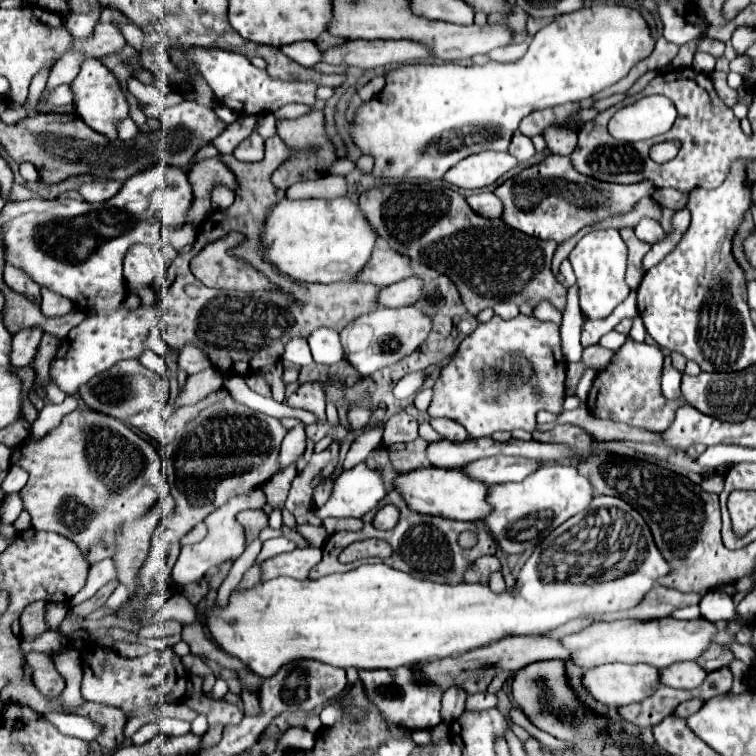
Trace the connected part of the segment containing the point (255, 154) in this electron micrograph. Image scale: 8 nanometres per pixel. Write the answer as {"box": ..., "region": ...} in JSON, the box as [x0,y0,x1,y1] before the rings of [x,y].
{"box":[234,133,264,161],"region":[[[252,133],[248,139],[244,139],[236,149],[234,149],[234,157],[238,161],[260,161],[264,157],[264,139],[256,133]]]}

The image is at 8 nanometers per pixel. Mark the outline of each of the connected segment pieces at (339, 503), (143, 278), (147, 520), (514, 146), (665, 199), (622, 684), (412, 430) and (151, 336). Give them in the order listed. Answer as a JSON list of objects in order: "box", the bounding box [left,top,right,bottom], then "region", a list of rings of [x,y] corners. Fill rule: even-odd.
[{"box":[320,463,386,517],"region":[[[366,463],[356,465],[350,471],[344,471],[338,481],[334,483],[334,493],[330,495],[328,503],[320,507],[324,517],[362,517],[370,509],[374,509],[386,497],[384,491],[384,475],[378,467],[368,467]]]},{"box":[124,245,156,295],"region":[[[144,245],[130,247],[128,255],[124,257],[124,279],[128,283],[128,291],[136,295],[138,289],[150,287],[154,273],[156,273],[156,261],[150,247]]]},{"box":[114,495,176,589],"region":[[[168,495],[168,497],[160,499],[156,503],[156,507],[152,507],[152,511],[148,511],[144,517],[122,527],[114,563],[118,567],[120,583],[124,583],[128,589],[134,589],[134,585],[136,585],[140,567],[150,553],[150,539],[152,539],[158,523],[164,517],[164,509],[166,509],[166,515],[170,515],[170,513],[174,513],[174,507],[176,507],[176,503]]]},{"box":[510,133,536,161],"region":[[[516,133],[512,137],[512,143],[510,143],[510,153],[518,159],[518,161],[528,161],[536,155],[536,149],[530,141],[530,137],[524,137],[522,133]]]},{"box":[654,189,688,211],"region":[[[664,189],[664,191],[654,191],[654,201],[658,201],[658,205],[662,207],[668,207],[668,209],[674,209],[674,211],[680,211],[684,209],[686,201],[688,201],[688,195],[680,193],[680,191],[672,191],[672,189]]]},{"box":[584,663,660,707],"region":[[[608,663],[584,671],[584,685],[598,701],[624,707],[650,697],[660,687],[660,671],[644,663]]]},{"box":[382,411,418,445],"region":[[[402,411],[386,423],[382,443],[384,445],[388,445],[388,443],[406,443],[406,441],[412,441],[416,437],[418,437],[418,421]]]},{"box":[146,333,166,355],"region":[[[148,333],[148,337],[146,337],[146,345],[148,345],[148,349],[156,351],[158,355],[164,355],[164,353],[166,353],[166,343],[164,343],[156,333]]]}]

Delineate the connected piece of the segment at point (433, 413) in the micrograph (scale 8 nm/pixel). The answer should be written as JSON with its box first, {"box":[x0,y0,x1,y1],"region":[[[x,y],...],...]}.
{"box":[428,315,566,439],"region":[[[494,315],[488,323],[478,325],[472,335],[468,335],[454,359],[440,371],[440,377],[434,385],[434,399],[428,407],[430,417],[446,417],[458,421],[472,439],[490,437],[494,431],[534,431],[536,413],[550,411],[562,413],[564,399],[564,381],[566,381],[566,359],[562,355],[560,327],[550,321],[540,321],[534,315],[518,315],[514,319],[502,319]]]}

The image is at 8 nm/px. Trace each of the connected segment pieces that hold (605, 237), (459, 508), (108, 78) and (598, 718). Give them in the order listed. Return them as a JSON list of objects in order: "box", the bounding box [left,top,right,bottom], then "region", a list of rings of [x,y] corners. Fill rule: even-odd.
[{"box":[570,229,630,319],"region":[[[600,229],[584,235],[570,253],[570,263],[578,279],[580,309],[588,319],[606,319],[618,303],[622,303],[630,287],[626,283],[626,261],[628,249],[616,229]]]},{"box":[396,469,494,521],"region":[[[416,469],[406,475],[400,475],[396,481],[396,489],[406,499],[406,503],[414,507],[414,511],[424,515],[442,515],[446,519],[456,521],[484,521],[494,509],[488,503],[488,485],[464,475],[462,469]]]},{"box":[70,59,128,141],"region":[[[84,59],[78,77],[70,83],[74,93],[77,115],[94,131],[107,136],[111,141],[116,139],[116,121],[128,117],[128,101],[118,79],[104,67],[98,59]]]},{"box":[512,661,608,743],"region":[[[536,661],[520,669],[512,681],[512,697],[532,725],[554,735],[556,739],[568,743],[590,741],[600,737],[602,731],[608,729],[608,719],[592,711],[584,701],[580,701],[578,693],[570,687],[564,661]]]}]

